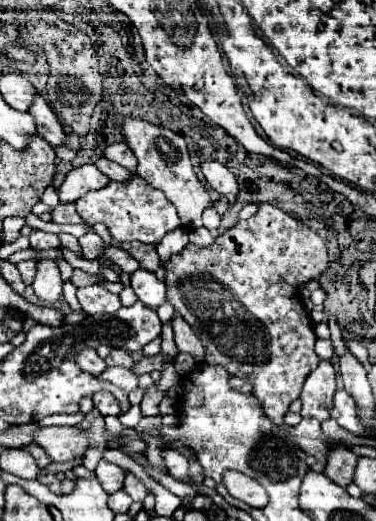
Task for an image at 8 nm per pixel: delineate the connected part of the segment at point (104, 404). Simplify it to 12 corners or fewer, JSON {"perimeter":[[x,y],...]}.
{"perimeter":[[111,392],[93,394],[103,416],[119,416],[121,408]]}

